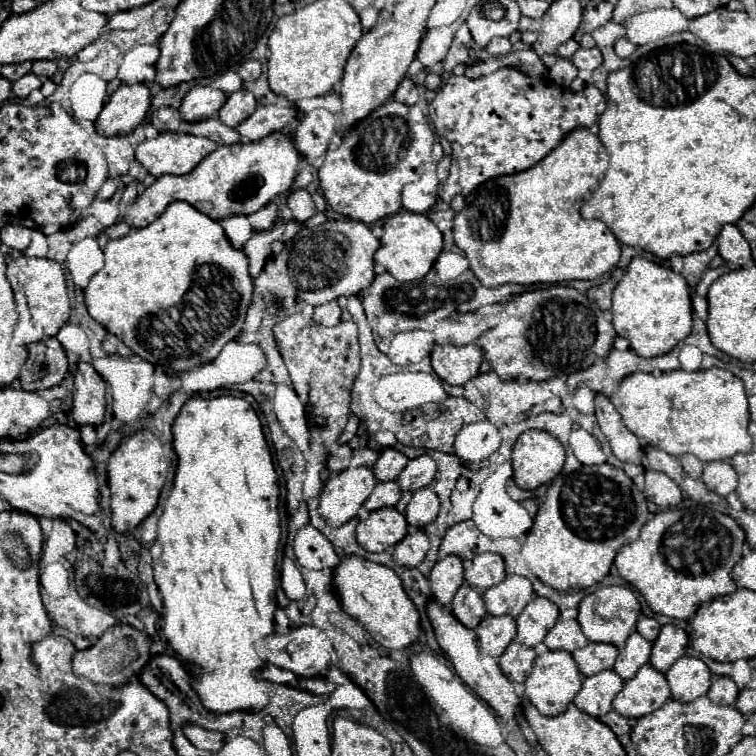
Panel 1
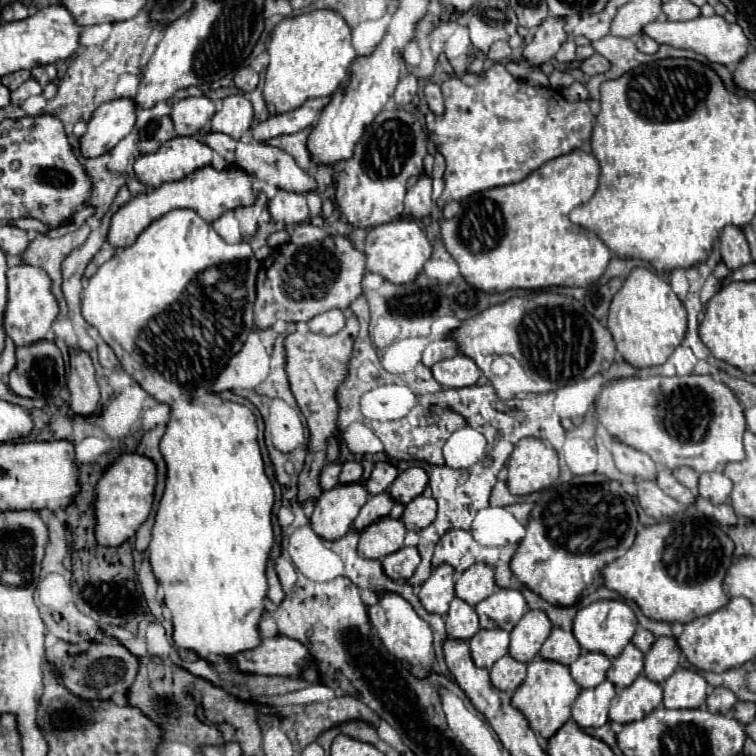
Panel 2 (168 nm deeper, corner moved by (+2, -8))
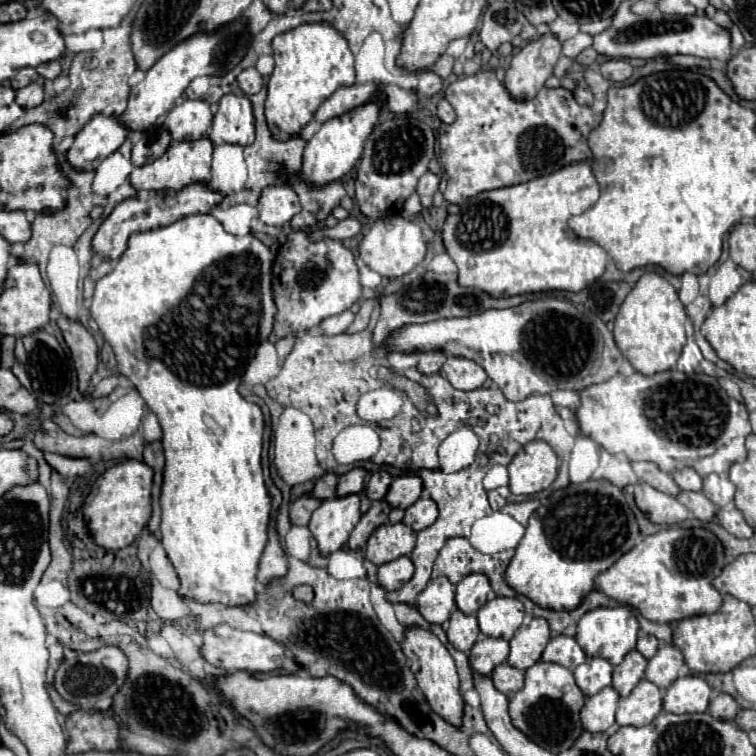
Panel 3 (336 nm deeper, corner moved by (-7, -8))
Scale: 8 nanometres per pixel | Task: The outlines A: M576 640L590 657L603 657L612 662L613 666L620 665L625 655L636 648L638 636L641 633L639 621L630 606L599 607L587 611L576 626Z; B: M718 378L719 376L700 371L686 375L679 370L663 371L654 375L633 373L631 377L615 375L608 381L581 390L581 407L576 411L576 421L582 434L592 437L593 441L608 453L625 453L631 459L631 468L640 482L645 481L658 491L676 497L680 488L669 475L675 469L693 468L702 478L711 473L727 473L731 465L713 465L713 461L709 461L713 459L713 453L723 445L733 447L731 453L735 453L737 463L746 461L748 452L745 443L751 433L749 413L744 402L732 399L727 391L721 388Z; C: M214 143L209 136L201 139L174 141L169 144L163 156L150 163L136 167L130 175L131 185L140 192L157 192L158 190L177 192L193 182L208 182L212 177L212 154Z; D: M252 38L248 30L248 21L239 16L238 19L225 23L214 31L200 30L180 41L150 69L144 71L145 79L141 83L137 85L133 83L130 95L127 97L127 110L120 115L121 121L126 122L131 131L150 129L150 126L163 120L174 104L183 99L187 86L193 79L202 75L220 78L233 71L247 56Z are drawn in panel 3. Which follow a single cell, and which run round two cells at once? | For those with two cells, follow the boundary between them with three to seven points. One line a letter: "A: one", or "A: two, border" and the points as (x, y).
A: one
B: two, border (632, 461), (650, 460), (668, 473)
C: one
D: one

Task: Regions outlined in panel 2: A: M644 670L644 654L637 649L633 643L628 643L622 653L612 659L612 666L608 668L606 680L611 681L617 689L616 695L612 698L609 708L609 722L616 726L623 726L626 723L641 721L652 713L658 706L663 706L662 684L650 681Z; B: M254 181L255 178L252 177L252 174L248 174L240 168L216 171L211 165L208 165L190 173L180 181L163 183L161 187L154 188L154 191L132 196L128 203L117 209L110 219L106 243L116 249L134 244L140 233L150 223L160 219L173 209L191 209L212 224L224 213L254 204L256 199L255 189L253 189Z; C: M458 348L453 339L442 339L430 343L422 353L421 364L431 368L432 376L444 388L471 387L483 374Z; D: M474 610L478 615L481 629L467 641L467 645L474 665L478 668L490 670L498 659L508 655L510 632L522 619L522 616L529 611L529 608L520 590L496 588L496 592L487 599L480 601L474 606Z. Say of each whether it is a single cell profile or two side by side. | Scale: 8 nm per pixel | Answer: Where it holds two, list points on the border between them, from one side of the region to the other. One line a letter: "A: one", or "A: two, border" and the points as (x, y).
A: two, border (642, 671), (630, 684), (617, 690)
B: one
C: two, border (458, 353), (439, 360), (431, 368)
D: two, border (481, 629), (499, 627), (509, 632)

